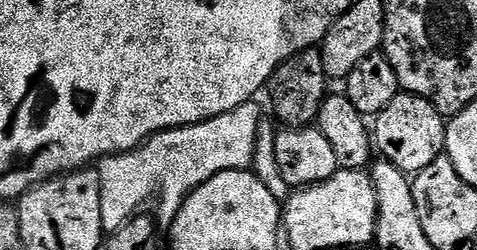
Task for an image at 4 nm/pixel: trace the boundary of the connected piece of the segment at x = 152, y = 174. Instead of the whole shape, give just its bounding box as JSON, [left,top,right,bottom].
[98,100,260,234]

